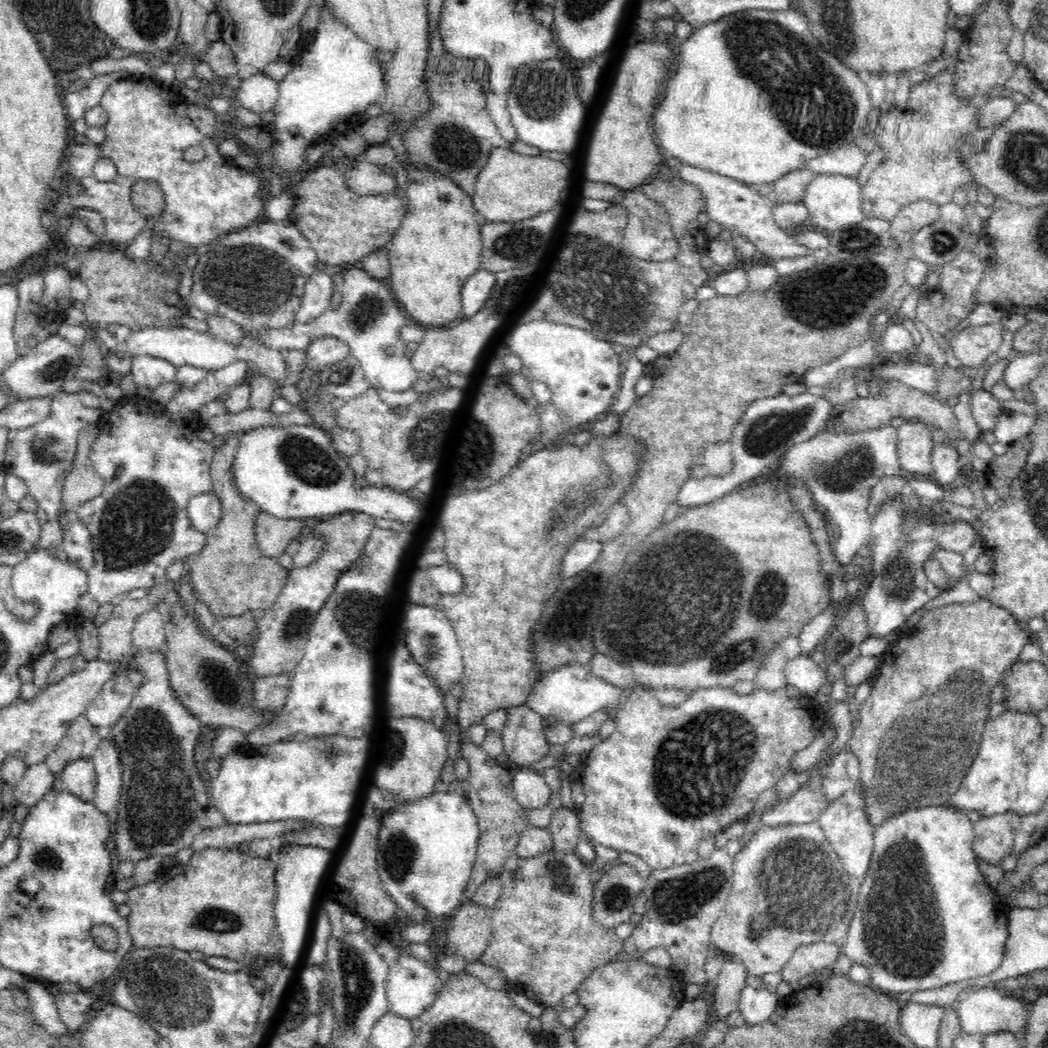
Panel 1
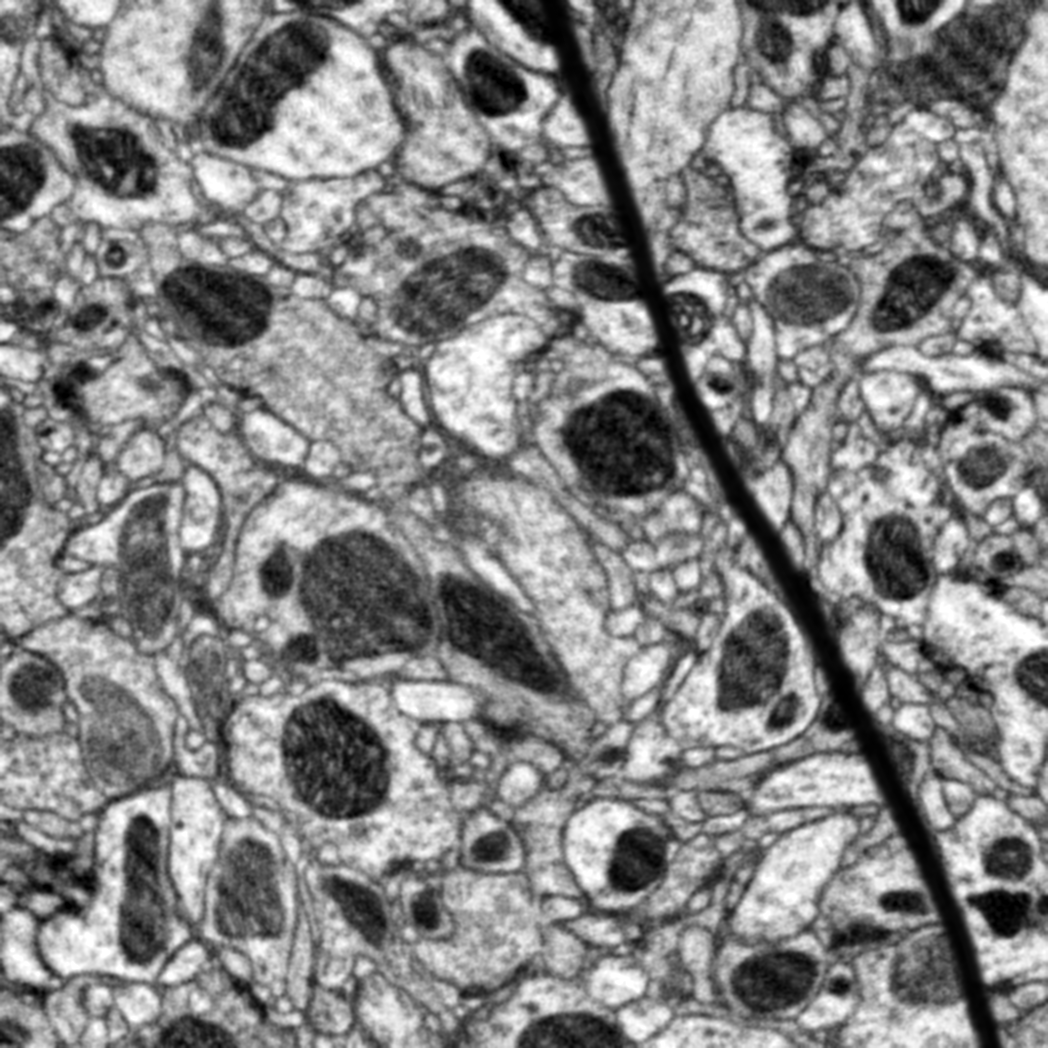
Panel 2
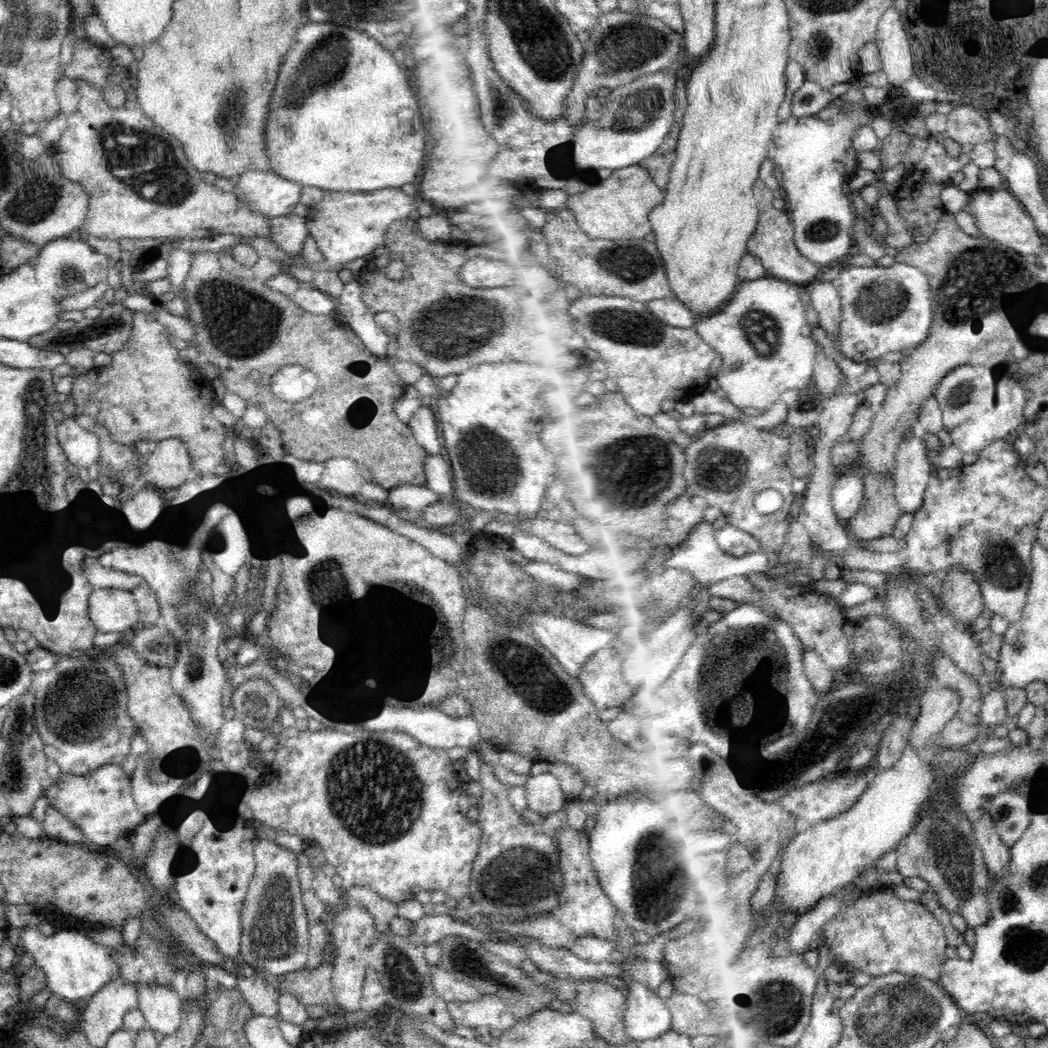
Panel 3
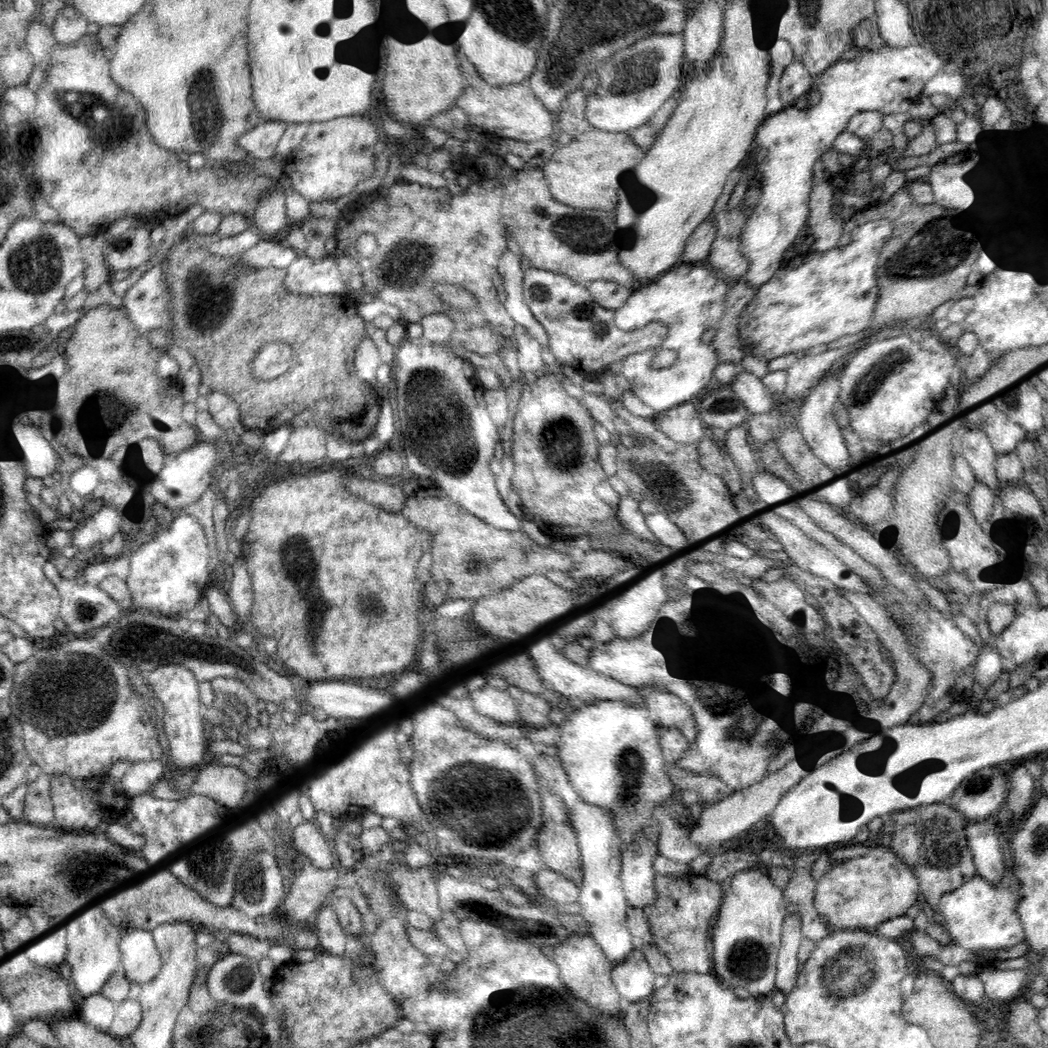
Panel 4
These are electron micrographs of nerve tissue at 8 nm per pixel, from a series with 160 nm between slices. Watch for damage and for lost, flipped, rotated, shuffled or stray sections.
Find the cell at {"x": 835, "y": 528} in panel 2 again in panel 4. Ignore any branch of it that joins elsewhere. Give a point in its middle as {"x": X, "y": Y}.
{"x": 821, "y": 433}

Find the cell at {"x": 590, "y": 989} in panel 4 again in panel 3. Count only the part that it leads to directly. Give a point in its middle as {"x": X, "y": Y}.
{"x": 603, "y": 1003}

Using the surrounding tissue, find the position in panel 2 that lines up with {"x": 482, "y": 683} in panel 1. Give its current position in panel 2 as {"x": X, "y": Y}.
{"x": 579, "y": 709}

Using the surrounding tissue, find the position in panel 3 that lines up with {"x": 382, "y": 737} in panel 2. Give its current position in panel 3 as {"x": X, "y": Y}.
{"x": 416, "y": 766}

